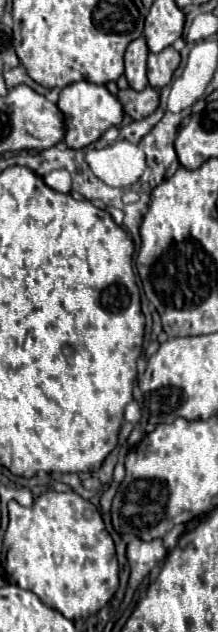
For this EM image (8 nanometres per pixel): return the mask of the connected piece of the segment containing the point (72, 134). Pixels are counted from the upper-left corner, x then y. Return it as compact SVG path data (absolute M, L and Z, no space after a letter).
M77 81L61 89L57 107L63 115L63 127L65 127L65 143L71 149L85 149L87 145L95 143L103 131L107 131L113 125L119 125L123 119L123 107L117 101L115 95L111 95L103 85L93 85L87 81Z

